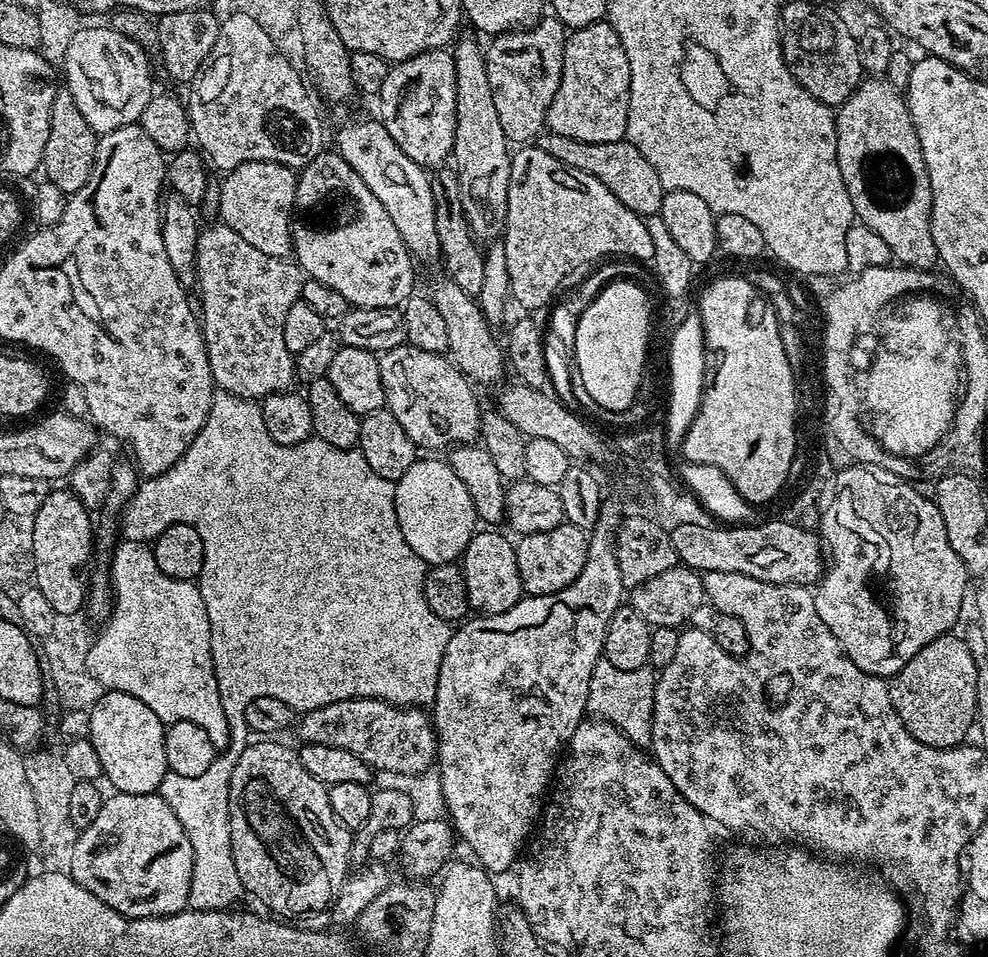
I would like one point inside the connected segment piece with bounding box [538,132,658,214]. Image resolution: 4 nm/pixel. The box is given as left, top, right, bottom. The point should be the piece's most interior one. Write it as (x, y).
(620, 167)

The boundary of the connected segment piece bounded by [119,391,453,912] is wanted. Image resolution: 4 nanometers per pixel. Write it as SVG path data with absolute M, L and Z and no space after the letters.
M217 391L212 397L210 414L202 426L202 430L190 442L186 454L170 466L161 476L154 476L139 483L138 489L130 497L120 513L120 536L130 542L151 543L175 524L194 526L202 538L202 570L198 577L198 587L202 594L202 602L206 602L206 618L210 618L210 650L214 662L214 678L218 682L218 694L222 698L222 714L226 714L228 727L228 743L226 750L221 751L210 762L210 767L198 778L182 778L182 774L168 773L162 778L158 794L178 814L178 822L182 822L182 830L186 830L186 838L190 838L192 851L192 877L190 878L190 894L188 908L197 912L223 912L231 909L245 895L242 882L238 878L238 870L234 866L234 854L230 846L230 778L234 774L234 766L242 754L242 750L250 743L250 729L244 711L254 698L278 698L278 702L286 702L293 713L303 714L318 706L330 706L330 702L352 700L355 696L370 696L377 700L385 700L387 704L401 706L428 706L436 699L438 686L438 670L442 666L442 654L446 654L446 646L450 642L453 629L449 621L438 618L430 606L426 606L424 593L424 573L426 565L406 544L399 530L398 518L395 516L395 488L393 481L382 478L370 470L366 458L356 448L335 448L330 442L322 442L309 438L294 446L282 446L270 438L264 425L264 415L260 404L254 400L238 398L229 392Z

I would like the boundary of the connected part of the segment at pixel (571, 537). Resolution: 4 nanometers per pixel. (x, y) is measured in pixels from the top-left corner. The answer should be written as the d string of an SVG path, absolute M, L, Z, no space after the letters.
M567 522L554 526L554 530L542 530L542 534L520 536L515 541L518 558L518 574L522 578L522 586L529 596L554 594L558 590L566 590L578 574L582 574L582 566L588 561L589 533L578 526Z

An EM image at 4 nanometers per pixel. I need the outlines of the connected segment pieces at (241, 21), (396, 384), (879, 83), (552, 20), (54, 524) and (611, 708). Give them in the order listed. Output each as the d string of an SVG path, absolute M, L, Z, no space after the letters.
M240 10L220 20L214 50L210 50L200 73L191 81L192 93L186 96L195 143L200 143L199 151L207 157L213 169L231 170L246 162L278 162L299 170L306 167L319 152L325 151L324 124L312 101L313 93L299 71L301 69L297 65L290 63L276 49L274 41L254 22L254 18L248 16L247 11Z
M406 342L394 350L379 353L379 357L385 405L392 411L394 418L398 418L402 430L406 430L410 442L414 442L417 449L448 450L457 444L471 444L479 437L482 405L476 401L477 389L447 355L430 350L418 350Z
M865 78L845 104L836 112L836 149L838 170L842 170L842 182L846 182L846 194L850 194L852 211L861 224L870 226L879 234L886 246L890 246L892 259L905 268L932 270L938 257L932 233L932 191L930 174L922 158L922 146L914 130L912 115L905 93L886 78Z
M548 14L541 18L535 25L532 27L527 28L514 28L511 31L503 32L500 35L493 35L491 37L490 42L492 45L487 45L486 51L484 53L484 65L486 66L486 78L490 78L490 94L494 94L494 106L498 109L498 119L502 121L502 134L506 134L506 138L510 141L513 145L516 146L524 146L527 145L529 142L535 141L537 137L541 135L545 131L546 125L548 123L548 107L550 106L550 102L554 102L554 94L558 94L558 82L562 78L562 62L564 61L564 41L566 39L566 29L563 24L560 23L559 20L556 19L555 15Z
M67 487L49 491L46 502L42 502L42 510L34 516L33 540L30 547L33 550L33 572L34 587L42 590L46 602L54 606L57 617L62 615L75 616L85 607L88 596L90 567L88 563L92 560L94 551L94 533L92 534L92 520L88 517L89 509L79 500L75 493Z
M601 659L591 671L590 688L587 690L587 713L611 722L633 745L641 750L652 745L653 694L656 689L655 671L644 665L638 670L622 671Z

